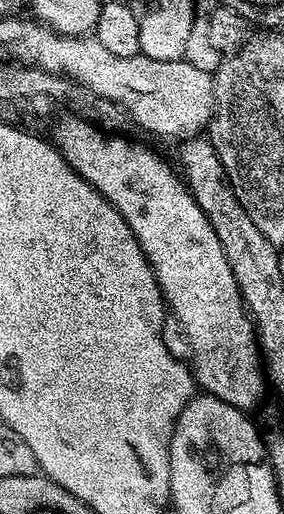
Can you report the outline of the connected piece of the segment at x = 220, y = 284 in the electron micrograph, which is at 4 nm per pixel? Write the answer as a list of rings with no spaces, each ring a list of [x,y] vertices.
[[[63,117],[59,118],[61,121],[57,123],[56,130],[50,134],[51,140],[56,150],[66,159],[66,163],[70,163],[72,170],[82,175],[86,183],[93,185],[117,209],[122,219],[126,219],[130,231],[134,231],[158,279],[167,312],[171,320],[173,317],[180,324],[180,329],[188,340],[188,349],[192,352],[190,368],[197,386],[207,396],[222,399],[236,409],[252,411],[264,393],[264,385],[266,389],[262,354],[252,318],[244,308],[244,300],[238,291],[234,271],[230,269],[226,251],[222,251],[218,235],[214,235],[214,227],[210,227],[210,219],[206,219],[202,207],[198,207],[198,203],[192,198],[187,184],[177,174],[177,178],[172,174],[171,167],[154,150],[120,137],[124,135],[109,135],[91,120],[88,122],[80,117]]]

